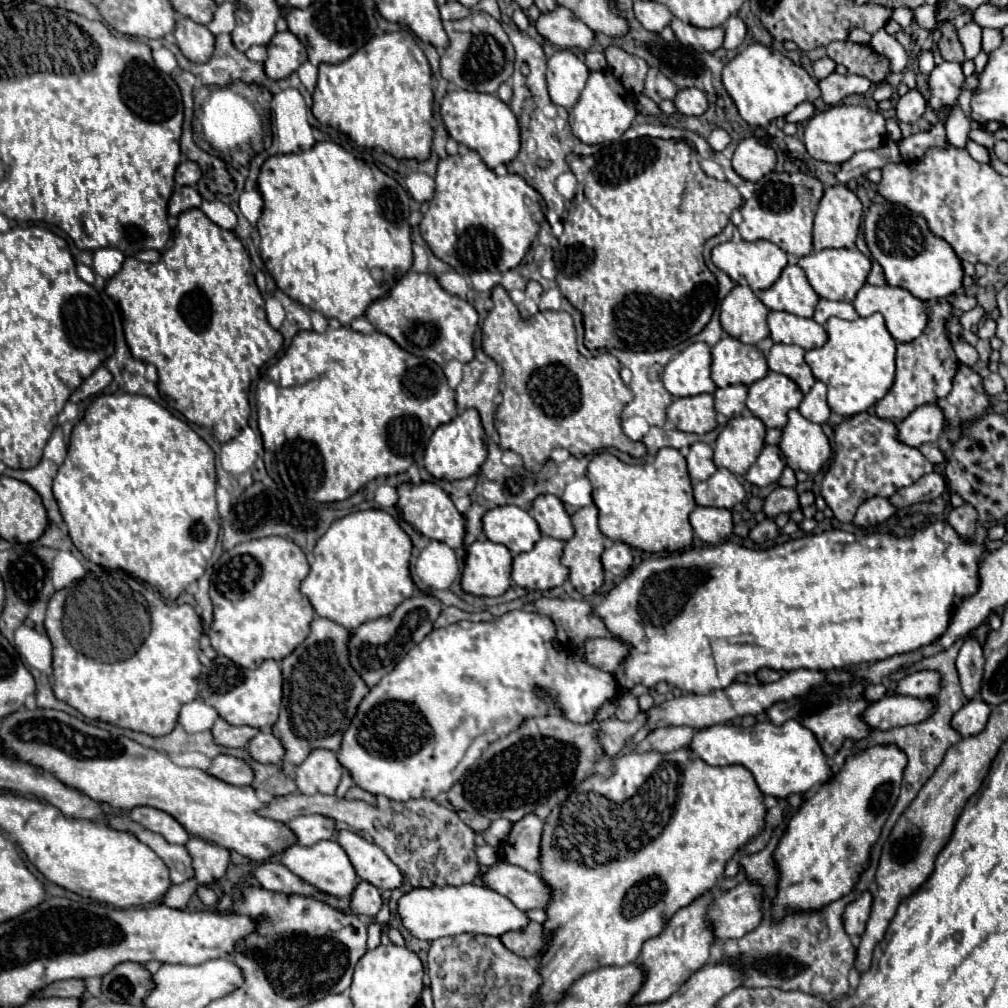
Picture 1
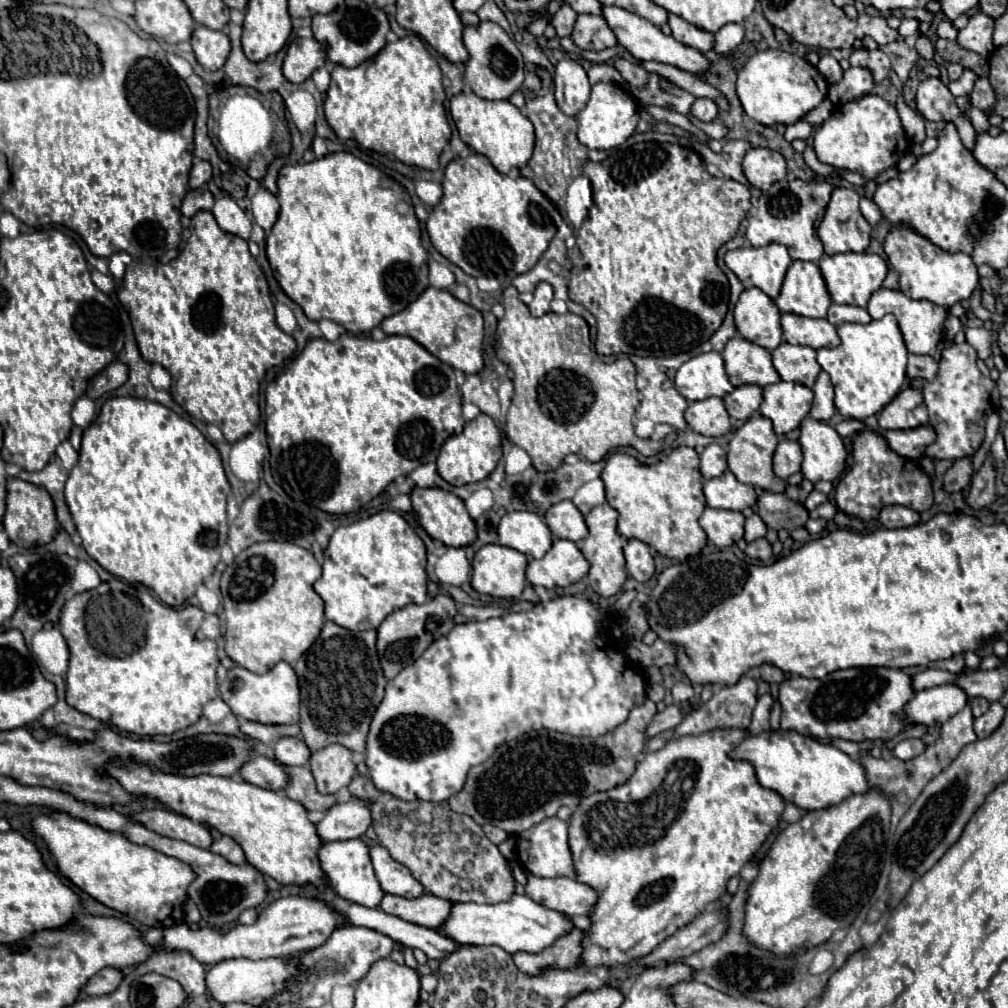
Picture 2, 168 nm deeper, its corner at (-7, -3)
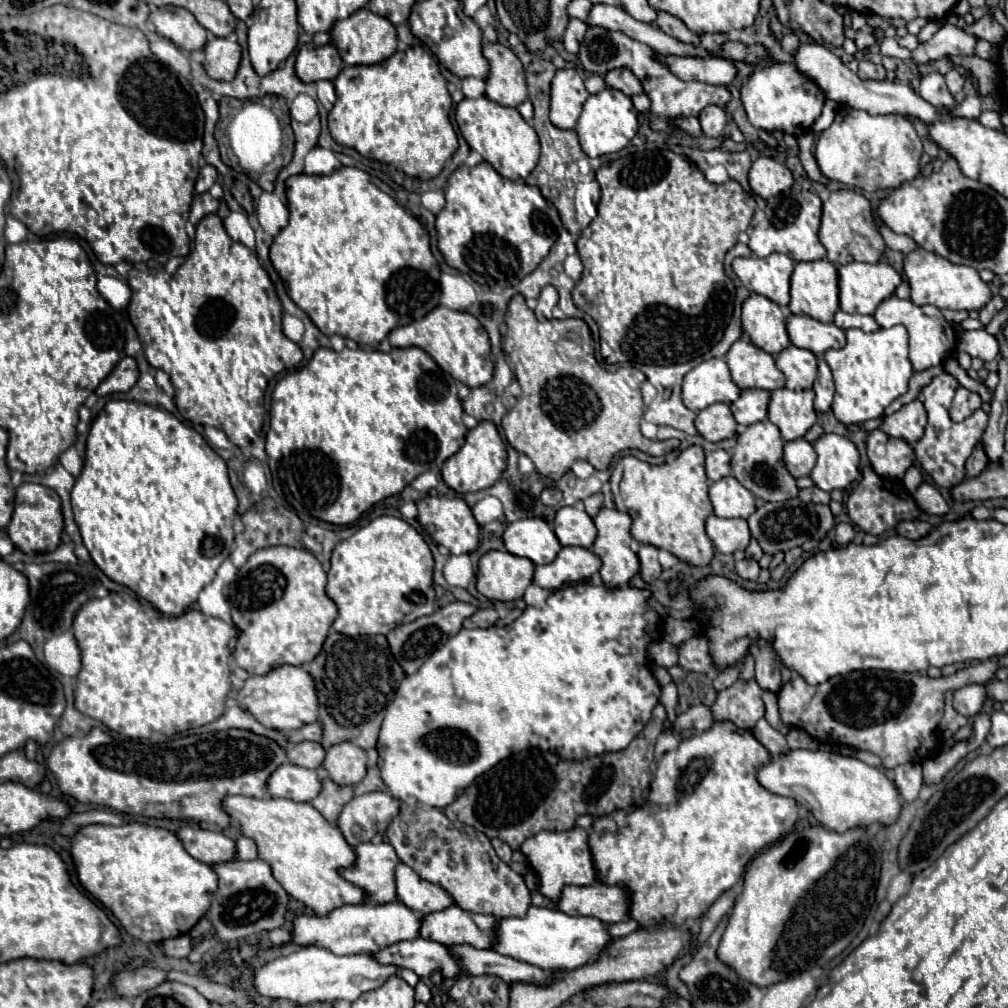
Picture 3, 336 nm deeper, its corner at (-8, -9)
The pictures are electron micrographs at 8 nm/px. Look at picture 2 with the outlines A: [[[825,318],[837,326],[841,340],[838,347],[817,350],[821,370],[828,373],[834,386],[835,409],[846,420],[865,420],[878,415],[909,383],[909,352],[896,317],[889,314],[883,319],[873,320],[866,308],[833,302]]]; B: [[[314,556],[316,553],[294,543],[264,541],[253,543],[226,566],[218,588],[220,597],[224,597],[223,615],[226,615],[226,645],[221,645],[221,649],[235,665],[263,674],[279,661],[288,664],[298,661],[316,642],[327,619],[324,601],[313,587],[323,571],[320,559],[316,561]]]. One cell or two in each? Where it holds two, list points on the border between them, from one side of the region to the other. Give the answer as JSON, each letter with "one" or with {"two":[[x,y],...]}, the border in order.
{"A":{"two":[[872,320],[865,324],[845,321],[836,325]]},"B":"one"}

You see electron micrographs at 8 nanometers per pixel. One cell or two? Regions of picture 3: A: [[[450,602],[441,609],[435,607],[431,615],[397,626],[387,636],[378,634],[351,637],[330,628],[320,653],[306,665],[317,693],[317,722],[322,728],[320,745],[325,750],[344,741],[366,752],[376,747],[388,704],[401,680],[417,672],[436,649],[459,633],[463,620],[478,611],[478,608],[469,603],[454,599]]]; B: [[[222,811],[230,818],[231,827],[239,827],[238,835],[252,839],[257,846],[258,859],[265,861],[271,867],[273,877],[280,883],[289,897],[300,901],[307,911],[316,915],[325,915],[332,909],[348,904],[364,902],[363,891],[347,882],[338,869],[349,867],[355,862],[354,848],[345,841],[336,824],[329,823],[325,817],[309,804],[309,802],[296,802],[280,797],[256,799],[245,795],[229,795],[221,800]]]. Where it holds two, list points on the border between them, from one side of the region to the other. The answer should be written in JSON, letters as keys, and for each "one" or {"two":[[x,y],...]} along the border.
{"A":{"two":[[386,636],[388,649],[406,675]]},"B":"one"}

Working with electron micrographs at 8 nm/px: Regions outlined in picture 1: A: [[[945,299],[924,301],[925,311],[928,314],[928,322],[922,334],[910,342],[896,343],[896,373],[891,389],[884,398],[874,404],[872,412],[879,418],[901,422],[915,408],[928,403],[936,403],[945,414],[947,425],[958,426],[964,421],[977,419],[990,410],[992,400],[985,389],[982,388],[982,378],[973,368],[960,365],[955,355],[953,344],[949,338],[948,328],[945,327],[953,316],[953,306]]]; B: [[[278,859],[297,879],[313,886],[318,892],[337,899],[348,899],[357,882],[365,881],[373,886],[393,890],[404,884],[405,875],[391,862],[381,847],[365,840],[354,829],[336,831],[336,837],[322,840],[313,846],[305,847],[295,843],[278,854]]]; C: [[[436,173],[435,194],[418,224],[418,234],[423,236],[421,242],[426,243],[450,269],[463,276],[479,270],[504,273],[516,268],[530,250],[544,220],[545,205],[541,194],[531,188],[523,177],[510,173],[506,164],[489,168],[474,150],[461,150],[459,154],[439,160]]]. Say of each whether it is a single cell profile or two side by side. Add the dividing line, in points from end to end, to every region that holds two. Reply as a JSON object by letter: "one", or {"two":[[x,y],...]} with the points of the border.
{"A":{"two":[[960,365],[952,378],[951,389],[945,397],[941,397],[936,402]]},"B":{"two":[[333,839],[345,852],[359,879]]},"C":"one"}

